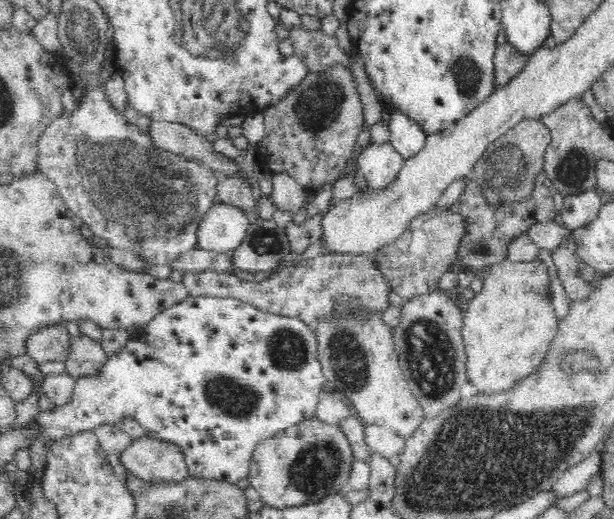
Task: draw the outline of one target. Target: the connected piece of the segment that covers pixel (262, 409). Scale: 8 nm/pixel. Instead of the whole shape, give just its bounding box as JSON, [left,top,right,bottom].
[31,296,329,483]

